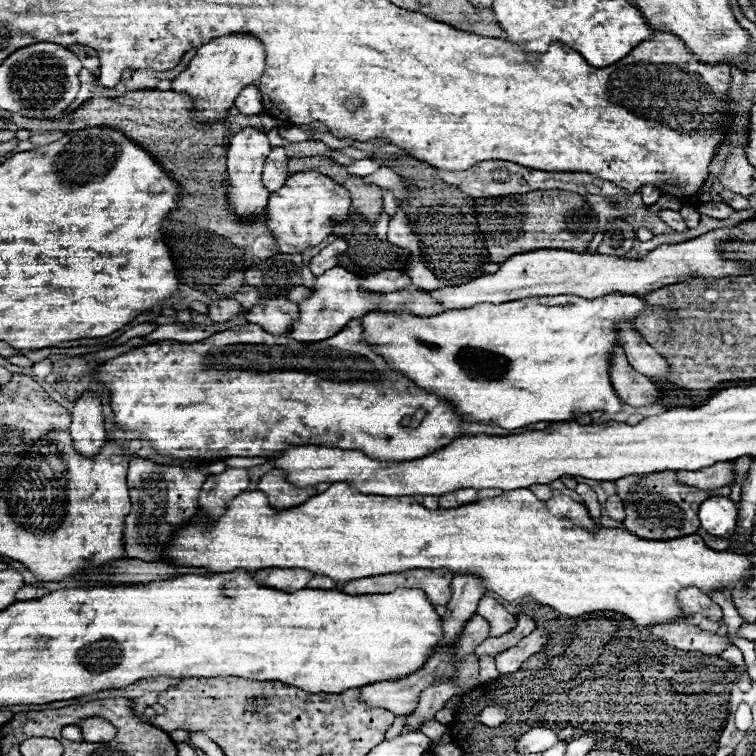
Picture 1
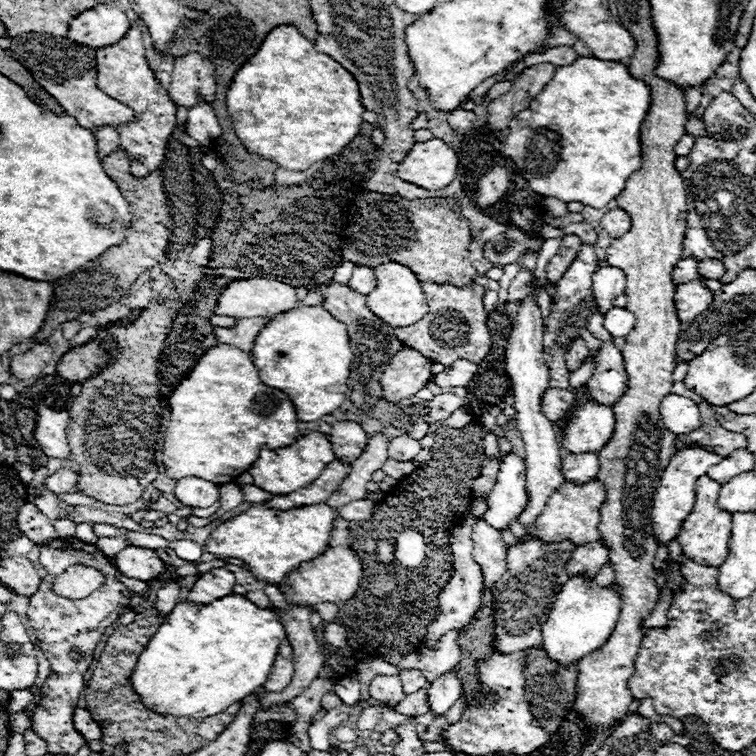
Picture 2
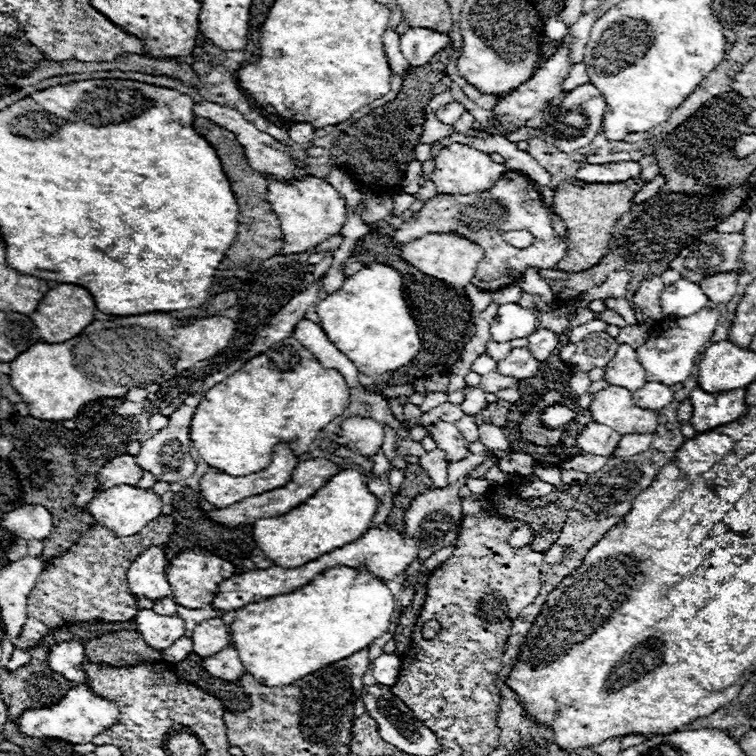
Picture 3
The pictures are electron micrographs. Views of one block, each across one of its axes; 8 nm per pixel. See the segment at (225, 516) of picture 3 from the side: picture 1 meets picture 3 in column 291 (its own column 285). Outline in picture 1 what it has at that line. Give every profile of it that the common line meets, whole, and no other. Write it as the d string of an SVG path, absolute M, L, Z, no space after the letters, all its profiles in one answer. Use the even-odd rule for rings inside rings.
M270 470L262 476L258 482L258 490L264 492L270 500L270 506L276 510L288 510L292 506L300 506L308 498L312 498L316 492L314 488L296 488L292 486L280 470Z

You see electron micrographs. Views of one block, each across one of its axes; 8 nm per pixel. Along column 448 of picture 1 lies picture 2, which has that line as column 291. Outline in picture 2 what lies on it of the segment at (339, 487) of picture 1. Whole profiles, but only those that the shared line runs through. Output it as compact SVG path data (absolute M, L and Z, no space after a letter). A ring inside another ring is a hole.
M310 504L286 512L266 506L252 506L214 528L204 550L218 558L240 558L256 580L280 584L302 562L308 562L326 552L332 536L332 526L334 512L326 504Z

